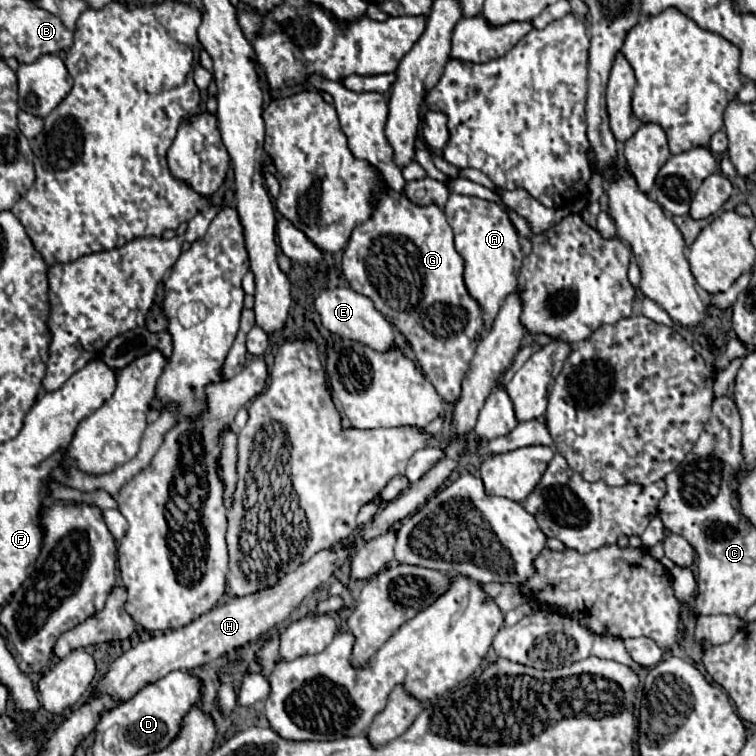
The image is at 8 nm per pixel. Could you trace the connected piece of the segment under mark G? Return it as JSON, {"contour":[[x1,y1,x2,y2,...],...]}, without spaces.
{"contour":[[393,189,375,203,375,213,369,221,353,229,347,243,347,255,343,253,343,275,351,289,369,297,375,309,403,333,425,377,433,383,445,403,455,403,461,397,461,381,477,347,475,339,483,331,481,305,469,295,463,273,464,261,453,245,453,229,449,227,443,209,437,205,415,205]]}

